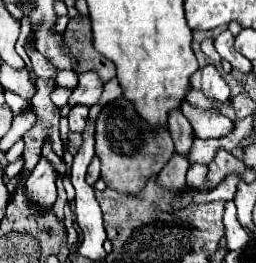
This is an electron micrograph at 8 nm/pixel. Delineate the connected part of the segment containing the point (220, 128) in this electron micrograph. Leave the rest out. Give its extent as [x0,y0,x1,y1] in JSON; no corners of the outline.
[180,101,233,138]

